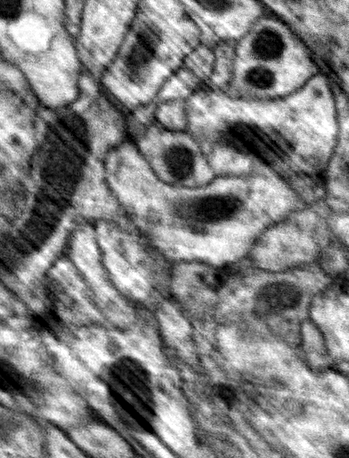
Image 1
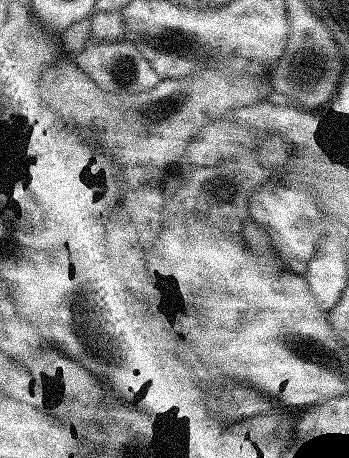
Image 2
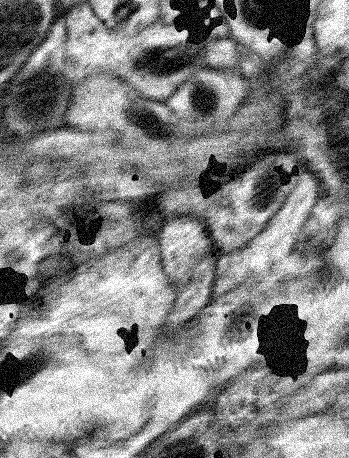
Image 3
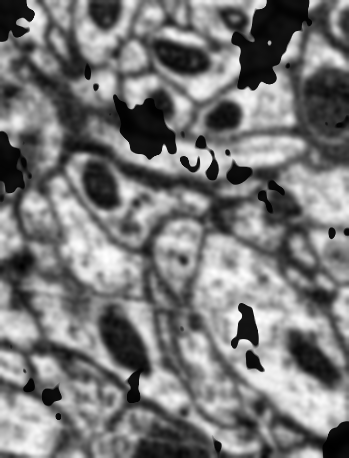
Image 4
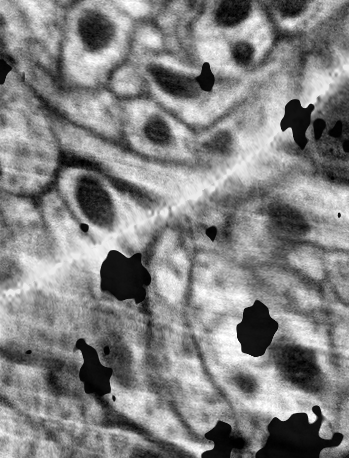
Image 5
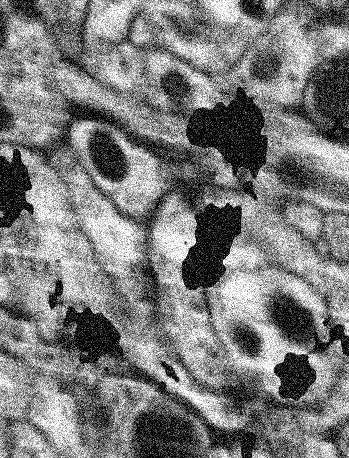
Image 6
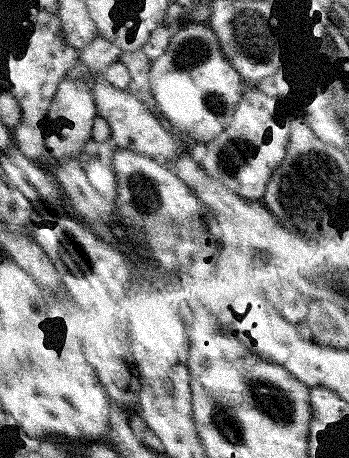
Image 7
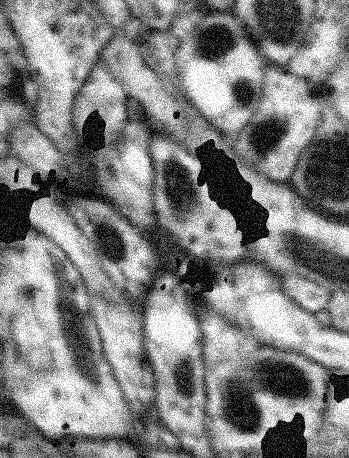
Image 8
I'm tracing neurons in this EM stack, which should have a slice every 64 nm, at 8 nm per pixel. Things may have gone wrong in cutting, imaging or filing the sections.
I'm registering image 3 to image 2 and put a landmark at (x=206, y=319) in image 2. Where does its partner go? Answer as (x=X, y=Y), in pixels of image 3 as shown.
(x=116, y=343)

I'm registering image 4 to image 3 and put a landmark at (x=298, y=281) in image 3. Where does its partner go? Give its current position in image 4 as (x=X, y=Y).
(x=56, y=269)

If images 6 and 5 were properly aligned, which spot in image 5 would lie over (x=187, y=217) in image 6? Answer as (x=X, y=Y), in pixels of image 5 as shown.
(x=178, y=256)

